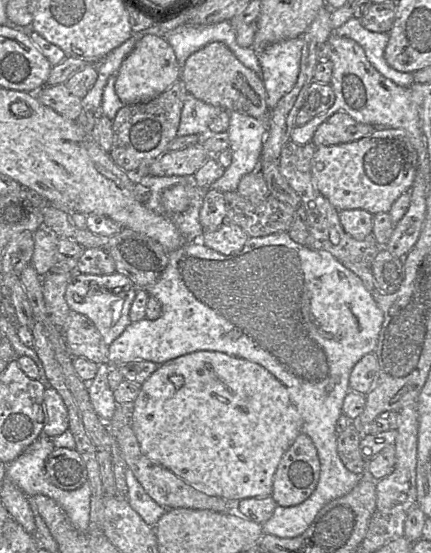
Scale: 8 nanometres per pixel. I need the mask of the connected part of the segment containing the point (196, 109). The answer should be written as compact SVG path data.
M188 93L181 111L177 136L205 136L209 133L211 121L221 112L222 108L205 103Z

